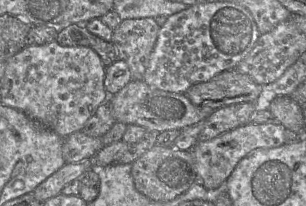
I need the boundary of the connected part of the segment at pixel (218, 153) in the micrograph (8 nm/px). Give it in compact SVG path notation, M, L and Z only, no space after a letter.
M273 120L270 123L249 123L225 132L211 140L199 141L190 151L194 162L197 181L207 190L224 189L224 184L238 162L250 152L260 148L276 148L286 143L286 129Z

